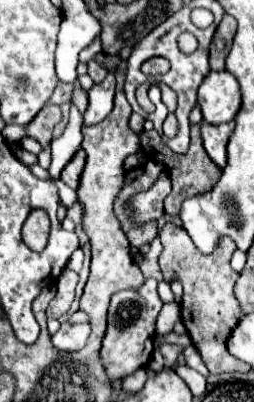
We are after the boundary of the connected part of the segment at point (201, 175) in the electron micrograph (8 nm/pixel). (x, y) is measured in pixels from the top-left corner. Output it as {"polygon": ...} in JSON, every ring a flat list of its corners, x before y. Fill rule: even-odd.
{"polygon":[[191,125,191,145,189,145,189,151,185,155,179,155,172,152,169,147,165,147,165,143,161,141,159,135,155,135,153,131,147,131,149,135,143,137,141,145,145,149,145,153,153,159,153,161,161,161,167,171,169,171,169,177,173,181,173,191,171,195,165,199,165,213,169,213,171,217,179,217,179,211,181,211,181,205,185,199,189,197,195,197,199,193,205,193,209,189,215,187,215,183,219,181,221,177,221,169,217,165,213,165,213,161,209,159,209,155,205,153,203,149,203,143,201,143,201,135,199,135,199,125],[155,135,155,143,153,143,153,137],[163,148,165,151,163,151]]}

